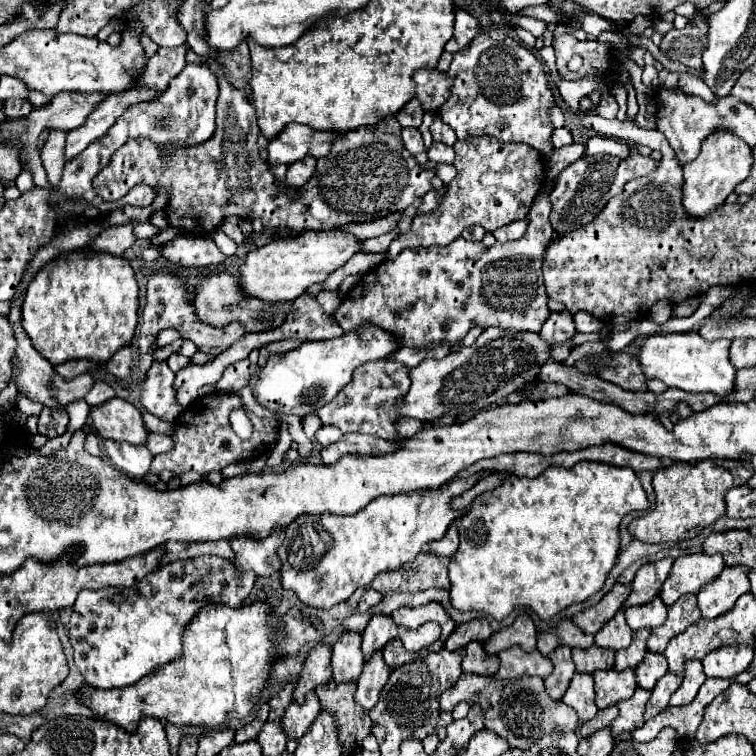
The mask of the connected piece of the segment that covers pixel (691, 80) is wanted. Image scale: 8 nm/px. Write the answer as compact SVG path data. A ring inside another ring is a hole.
M688 71L681 75L679 77L678 88L681 88L688 95L700 97L709 103L713 103L717 98L695 71Z

